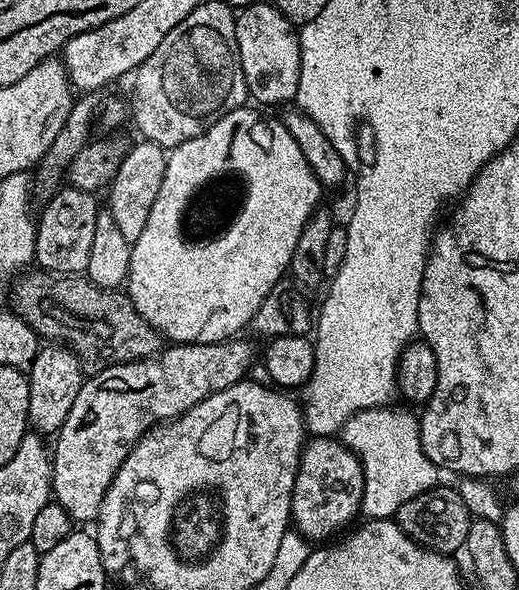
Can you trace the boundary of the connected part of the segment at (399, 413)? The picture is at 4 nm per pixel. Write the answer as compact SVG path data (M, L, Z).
M391 404L379 405L377 409L358 411L340 428L338 437L348 448L358 454L364 464L366 497L376 508L380 519L395 518L398 507L422 491L435 489L441 480L441 470L426 455L420 438L420 422L411 408L392 409Z

